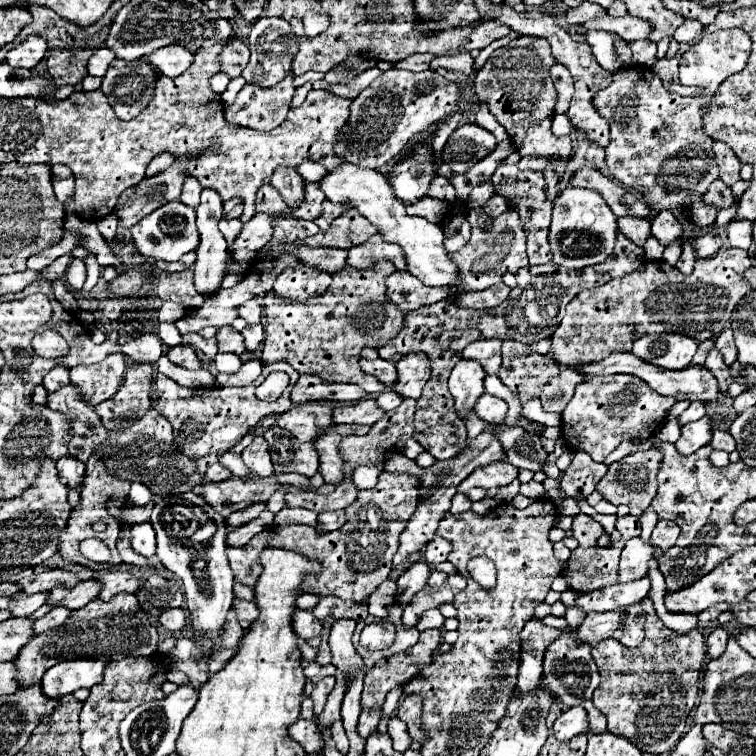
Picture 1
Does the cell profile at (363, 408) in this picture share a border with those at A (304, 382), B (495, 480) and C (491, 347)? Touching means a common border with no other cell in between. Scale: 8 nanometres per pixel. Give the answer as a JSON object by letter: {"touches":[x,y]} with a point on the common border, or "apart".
{"A":{"touches":[360,399]},"B":"apart","C":"apart"}

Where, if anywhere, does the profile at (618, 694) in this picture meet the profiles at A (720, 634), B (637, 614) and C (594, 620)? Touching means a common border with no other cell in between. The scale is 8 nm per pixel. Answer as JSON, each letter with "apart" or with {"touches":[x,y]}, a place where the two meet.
{"A":{"touches":[706,647]},"B":{"touches":[643,631]},"C":{"touches":[601,640]}}

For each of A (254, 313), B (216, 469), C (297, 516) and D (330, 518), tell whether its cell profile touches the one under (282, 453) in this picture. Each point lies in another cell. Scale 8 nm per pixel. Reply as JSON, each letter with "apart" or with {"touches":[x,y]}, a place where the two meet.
{"A":"apart","B":"apart","C":"apart","D":"apart"}

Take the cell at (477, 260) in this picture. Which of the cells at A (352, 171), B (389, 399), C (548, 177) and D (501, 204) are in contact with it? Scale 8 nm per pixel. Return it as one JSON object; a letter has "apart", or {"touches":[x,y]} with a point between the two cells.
{"A":{"touches":[456,268]},"B":"apart","C":{"touches":[524,231]},"D":{"touches":[494,215]}}

